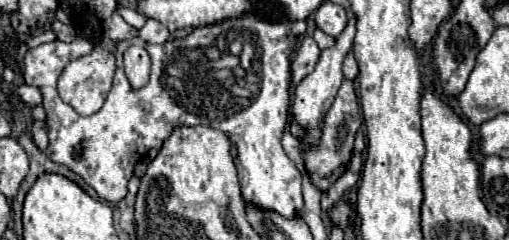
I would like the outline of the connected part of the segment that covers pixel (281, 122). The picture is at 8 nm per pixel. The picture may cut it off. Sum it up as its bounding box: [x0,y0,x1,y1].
[24,16,304,218]

